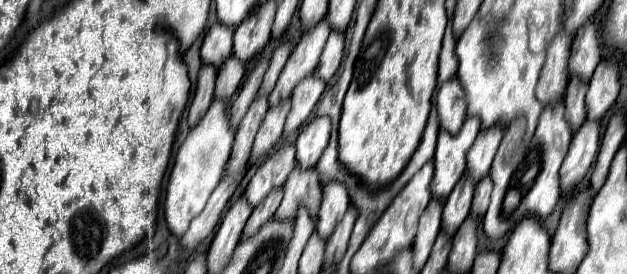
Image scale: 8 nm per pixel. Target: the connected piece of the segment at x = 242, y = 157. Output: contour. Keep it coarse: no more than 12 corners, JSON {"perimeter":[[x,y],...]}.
{"perimeter":[[261,95],[243,117],[227,175],[241,175],[247,167],[257,129],[267,113]]}

